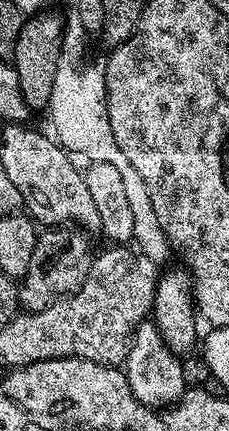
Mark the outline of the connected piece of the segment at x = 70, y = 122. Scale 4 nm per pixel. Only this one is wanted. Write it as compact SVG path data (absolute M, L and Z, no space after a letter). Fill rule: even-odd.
M66 36L64 40L61 41L61 59L59 60L59 68L55 72L55 85L51 88L51 100L49 101L47 107L47 115L53 121L52 133L55 135L56 141L60 142L66 150L69 151L70 155L78 156L77 154L82 154L83 157L89 158L90 163L102 162L103 164L115 164L115 168L119 170L120 175L123 176L123 189L127 192L127 200L131 203L131 212L133 213L135 219L135 232L133 233L133 242L135 243L136 249L143 255L147 256L148 260L153 260L155 263L164 264L168 260L169 254L171 255L171 247L169 244L169 237L163 232L163 228L159 228L159 216L155 216L155 204L151 204L151 192L147 192L147 184L143 184L143 180L139 176L139 172L135 172L135 168L131 168L131 164L127 160L127 156L123 156L123 152L119 148L119 144L115 144L115 136L111 132L111 120L107 116L107 104L105 103L105 75L100 69L97 70L81 70L81 57L85 54L85 42L84 37L73 38L73 36Z

